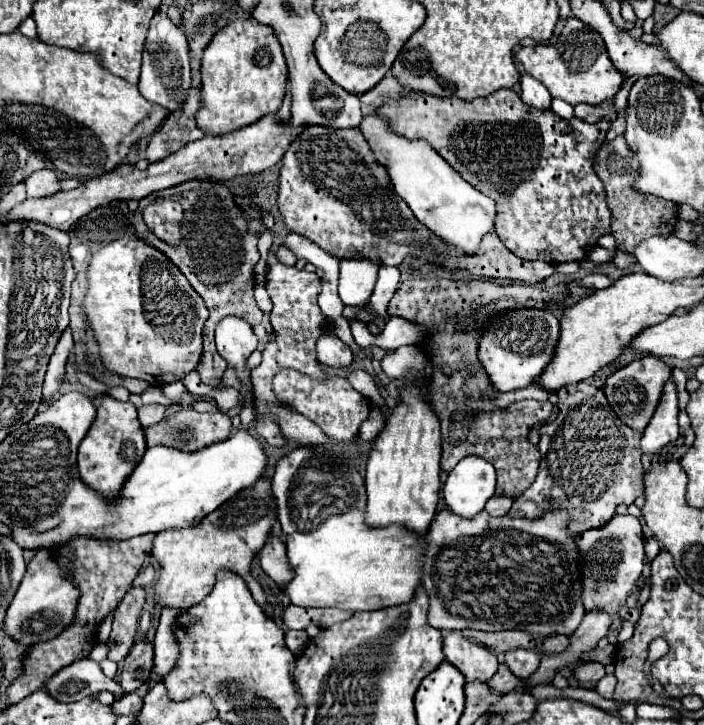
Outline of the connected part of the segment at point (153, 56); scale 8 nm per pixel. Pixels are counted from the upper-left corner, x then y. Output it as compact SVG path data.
M165 9L155 13L147 41L143 51L143 67L141 67L141 79L139 79L139 91L147 101L153 101L161 107L165 107L169 113L175 113L187 99L191 89L191 71L189 71L189 45L179 27L171 23Z

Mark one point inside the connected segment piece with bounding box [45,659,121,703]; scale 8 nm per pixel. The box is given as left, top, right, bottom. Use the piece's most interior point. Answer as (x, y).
(77, 681)

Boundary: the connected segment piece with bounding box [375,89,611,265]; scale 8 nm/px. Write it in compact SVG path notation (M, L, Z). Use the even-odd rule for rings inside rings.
M499 89L495 91L493 95L487 95L487 97L479 97L479 99L473 99L473 101L461 101L461 99L447 99L447 97L435 97L435 95L429 95L429 93L419 93L419 91L409 91L407 95L403 97L389 97L383 101L383 105L379 105L375 109L375 113L383 119L387 119L387 125L401 137L409 139L409 141L415 141L415 139L423 139L427 141L469 185L473 185L477 191L489 195L491 199L495 199L497 203L497 217L495 217L495 231L499 235L499 239L505 243L505 247L509 251L513 251L517 257L521 259L541 259L541 261L547 261L551 265L557 265L557 263L565 263L565 261L583 261L587 259L587 255L593 251L593 247L597 245L597 239L603 235L603 233L609 233L609 223L611 223L611 211L605 203L605 189L599 181L599 177L595 175L593 171L593 157L597 153L597 147L601 147L601 143L605 141L605 133L609 131L611 127L611 121L609 119L601 119L598 123L585 123L577 117L573 117L571 121L563 121L561 117L557 117L553 111L537 111L529 105L523 103L523 99L519 97L519 93L515 93L513 89Z

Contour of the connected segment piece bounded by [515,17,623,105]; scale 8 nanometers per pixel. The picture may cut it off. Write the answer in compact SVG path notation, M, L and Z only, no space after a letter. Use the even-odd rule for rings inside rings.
M569 17L565 21L565 27L555 43L521 47L515 53L515 57L521 61L525 73L529 73L549 89L551 97L559 97L569 105L577 105L577 103L599 105L615 97L615 93L623 83L623 75L613 67L611 59L607 57L599 33L595 33L589 25L585 25L577 17Z

